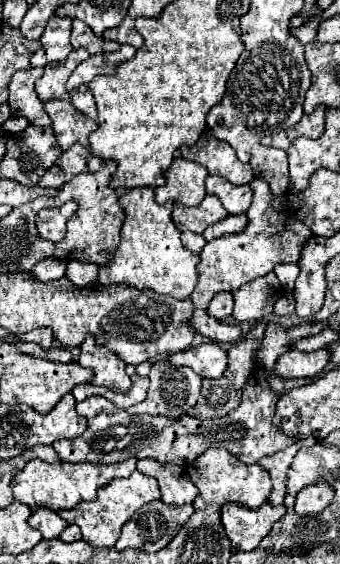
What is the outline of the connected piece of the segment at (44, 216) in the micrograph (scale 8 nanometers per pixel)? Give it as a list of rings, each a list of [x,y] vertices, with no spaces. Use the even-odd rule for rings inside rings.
[[[73,200],[65,202],[59,208],[43,208],[37,212],[37,230],[39,236],[51,242],[59,242],[65,238],[65,222],[77,210]]]

